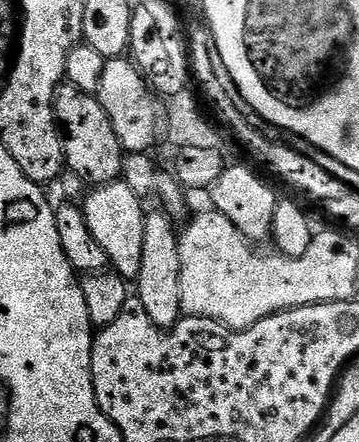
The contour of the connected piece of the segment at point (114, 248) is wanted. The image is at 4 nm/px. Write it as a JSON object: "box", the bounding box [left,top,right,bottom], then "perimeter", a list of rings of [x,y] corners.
{"box":[84,180,146,280],"perimeter":[[[123,180],[108,182],[91,189],[84,198],[88,228],[96,236],[96,244],[104,248],[110,266],[127,280],[137,279],[140,259],[144,256],[144,220],[146,210],[141,197]]]}

